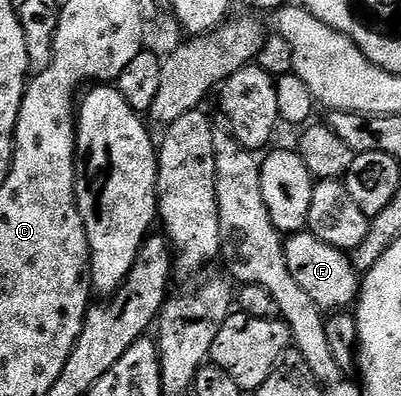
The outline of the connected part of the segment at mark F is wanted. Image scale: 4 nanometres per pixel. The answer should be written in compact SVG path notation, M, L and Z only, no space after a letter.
M309 231L289 234L284 242L283 249L288 261L288 270L292 271L294 279L300 283L300 287L312 297L321 310L346 311L357 302L360 292L360 274L354 270L353 260L343 250L324 243L324 239Z

